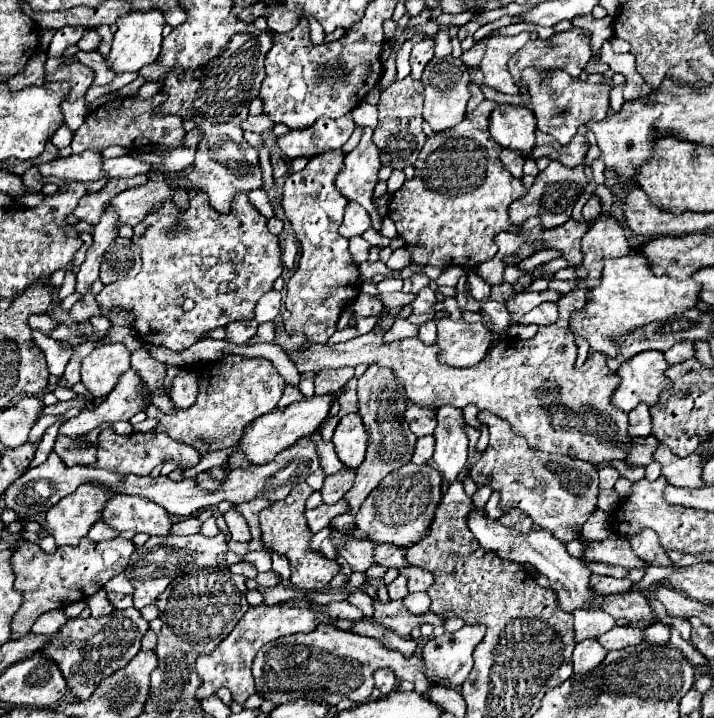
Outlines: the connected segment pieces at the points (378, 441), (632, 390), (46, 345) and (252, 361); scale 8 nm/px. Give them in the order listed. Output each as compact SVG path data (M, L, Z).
M371 364L367 372L359 378L357 384L357 396L359 396L359 414L363 416L367 434L369 434L369 448L365 462L357 468L357 478L349 494L345 494L345 500L351 502L351 510L359 510L363 500L369 496L371 490L379 486L379 482L393 470L401 468L411 460L413 446L417 436L411 434L407 422L405 422L405 408L407 408L407 394L403 394L403 386L397 380L395 372L391 368Z
M643 352L643 354L637 354L633 358L629 358L627 362L621 364L621 368L617 370L617 374L621 376L621 384L619 388L615 390L613 394L613 402L615 406L619 406L621 410L625 412L631 412L639 402L645 402L649 406L653 406L655 402L659 402L659 396L665 388L671 386L671 382L665 378L665 370L667 370L667 362L663 358L663 354L659 352Z
M33 330L33 340L35 344L41 348L41 352L45 354L47 358L47 366L49 366L49 374L55 374L55 376L63 376L63 370L73 354L73 346L69 342L55 342L53 338L41 334L39 330Z
M227 354L207 368L207 374L199 376L199 396L197 404L189 410L179 410L173 416L161 414L153 404L147 406L147 416L159 420L155 432L167 432L173 440L195 446L201 454L223 450L241 440L245 428L263 414L277 408L283 396L285 380L275 370L275 366L265 358L245 358L237 354Z

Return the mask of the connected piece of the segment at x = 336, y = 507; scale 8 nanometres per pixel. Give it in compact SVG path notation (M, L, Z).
M343 500L343 502L337 502L337 504L333 504L333 506L321 504L319 508L307 510L305 516L307 516L307 522L309 522L311 532L315 534L315 532L323 530L325 526L329 526L329 522L331 522L335 516L341 516L341 514L345 514L345 512L349 512L349 504Z

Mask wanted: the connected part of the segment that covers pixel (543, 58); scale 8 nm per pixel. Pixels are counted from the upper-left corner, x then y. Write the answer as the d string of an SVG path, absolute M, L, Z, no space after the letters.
M571 28L567 32L561 34L553 34L551 36L553 44L557 46L545 46L547 42L537 38L537 40L529 40L527 46L523 46L523 50L519 50L513 58L508 62L508 69L515 81L520 80L522 71L527 67L535 67L540 72L553 72L553 70L565 70L571 78L579 80L579 74L583 72L585 64L591 60L591 48L589 48L589 40L583 34L581 28Z

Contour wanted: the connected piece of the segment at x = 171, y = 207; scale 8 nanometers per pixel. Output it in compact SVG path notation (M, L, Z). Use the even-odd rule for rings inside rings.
M193 194L191 200L189 200L189 204L191 204L191 206L189 206L187 212L179 212L173 202L167 202L167 204L163 206L163 210L159 210L159 212L155 212L155 214L149 214L141 224L137 224L137 226L133 228L133 230L135 230L133 242L143 246L143 268L141 268L141 272L139 272L133 280L119 280L119 282L113 282L113 284L105 286L105 288L101 290L101 294L97 294L97 302L99 302L99 306L103 306L103 310L109 310L109 308L113 308L113 306L121 306L121 308L127 308L127 310L131 310L131 312L135 314L135 332L137 332L137 336L139 336L143 342L149 342L149 344L153 344L153 346L165 346L165 348L171 348L171 350L175 350L175 352L181 352L181 350L189 348L189 346L195 344L205 332L211 332L211 330L221 328L221 326L227 326L229 322L235 322L235 320L253 320L253 310L255 310L257 300L259 300L265 292L273 290L275 278L279 278L279 276L283 274L281 246L277 244L277 236L273 236L273 234L267 230L267 218L247 200L245 194L237 194L237 196L235 196L235 202L231 204L231 212L229 212L229 214L217 214L215 210L211 210L211 206L209 206L207 198L203 198L203 194ZM187 298L195 300L195 308L189 310L189 312L183 312L183 300L187 300Z

